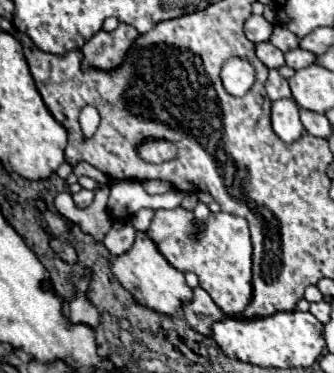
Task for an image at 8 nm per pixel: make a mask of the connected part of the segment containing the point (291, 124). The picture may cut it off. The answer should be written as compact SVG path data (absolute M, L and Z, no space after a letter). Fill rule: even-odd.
M292 98L272 102L272 130L284 142L294 142L302 136L304 126L298 118L298 106Z

